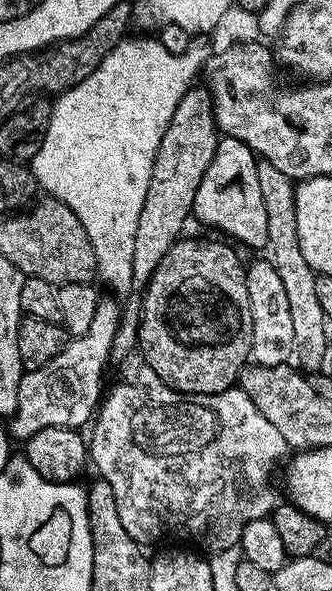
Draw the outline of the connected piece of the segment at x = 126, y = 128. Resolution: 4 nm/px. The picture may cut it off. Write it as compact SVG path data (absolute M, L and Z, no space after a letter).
M125 37L114 52L74 88L64 91L52 102L50 124L46 128L46 140L30 163L36 185L47 197L57 198L66 204L82 220L94 248L99 281L108 282L116 294L127 295L132 290L132 261L134 260L134 236L138 232L138 216L142 216L142 204L146 204L146 188L150 188L150 172L154 172L154 156L158 156L158 144L166 133L166 124L178 108L178 100L201 77L210 47L209 39L197 37L186 52L175 54L162 48L159 37Z

